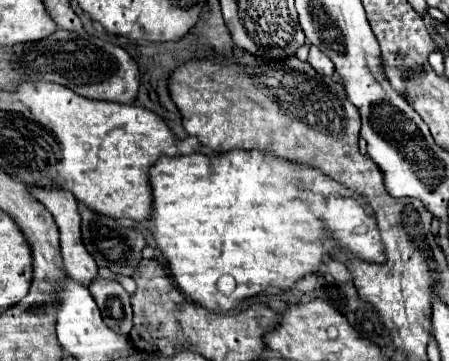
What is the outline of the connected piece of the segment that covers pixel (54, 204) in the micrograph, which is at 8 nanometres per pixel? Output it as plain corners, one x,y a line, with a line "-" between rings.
32,188
30,192
34,194
36,200
40,200
48,208
48,212
54,216
54,220
58,224
58,230
60,230
60,252
62,252
62,262
64,262
64,268
66,268
68,276
72,276
80,284
90,284
98,276
98,266
96,266
94,258
88,254
88,250
82,244
82,238
80,238
80,214
78,214
76,200
66,190
56,190
56,188
48,188
48,190

